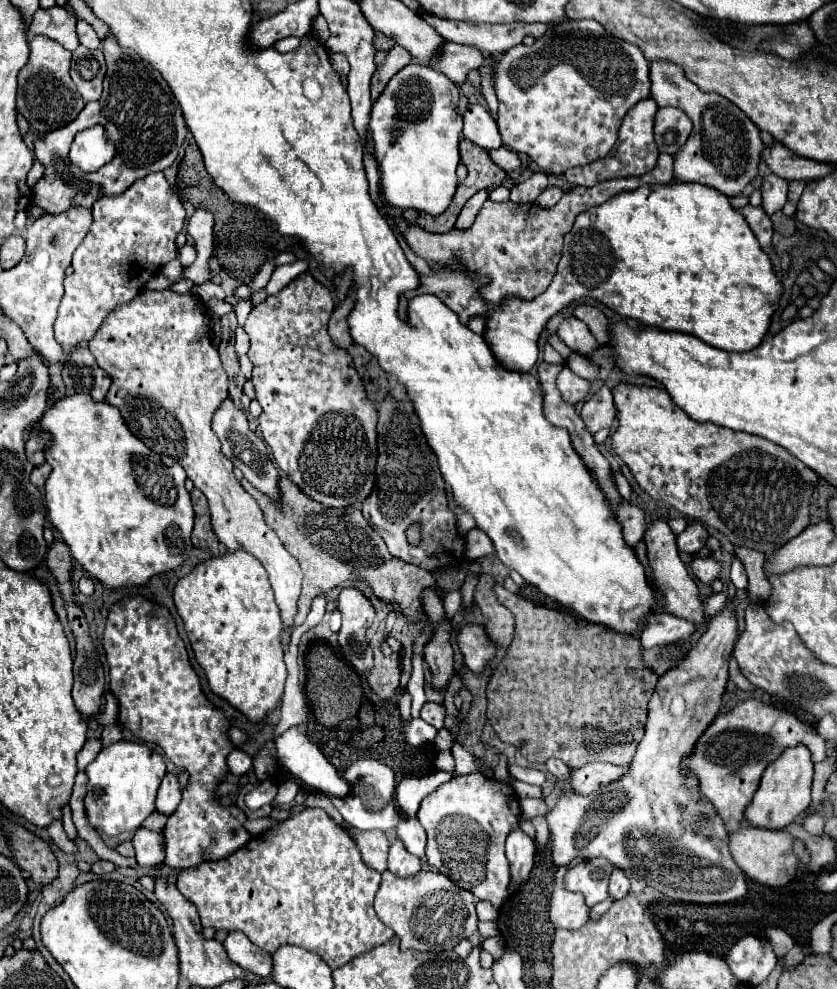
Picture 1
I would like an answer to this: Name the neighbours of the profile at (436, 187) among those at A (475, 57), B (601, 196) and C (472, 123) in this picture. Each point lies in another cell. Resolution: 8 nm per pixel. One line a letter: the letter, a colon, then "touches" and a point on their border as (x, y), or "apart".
A: touches (440, 73)
B: touches (390, 203)
C: touches (462, 126)

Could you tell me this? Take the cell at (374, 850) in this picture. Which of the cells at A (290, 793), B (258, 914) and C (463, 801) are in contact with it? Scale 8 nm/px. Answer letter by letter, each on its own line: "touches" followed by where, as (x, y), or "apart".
A: apart
B: touches (361, 854)
C: apart

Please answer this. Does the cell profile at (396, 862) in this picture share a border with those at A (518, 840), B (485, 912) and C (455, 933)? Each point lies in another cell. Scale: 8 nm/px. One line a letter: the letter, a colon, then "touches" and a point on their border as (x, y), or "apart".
A: apart
B: apart
C: touches (400, 875)

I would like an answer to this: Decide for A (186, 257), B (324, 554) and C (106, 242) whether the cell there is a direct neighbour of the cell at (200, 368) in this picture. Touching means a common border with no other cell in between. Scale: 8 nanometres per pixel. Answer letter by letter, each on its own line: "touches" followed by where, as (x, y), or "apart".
A: apart
B: touches (283, 545)
C: touches (113, 311)

